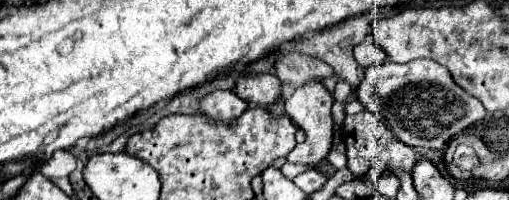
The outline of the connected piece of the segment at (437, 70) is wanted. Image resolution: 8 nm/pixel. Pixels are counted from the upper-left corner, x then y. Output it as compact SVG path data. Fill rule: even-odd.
M411 60L407 64L383 62L371 66L357 88L357 96L369 112L387 118L395 138L413 148L445 150L451 138L485 116L483 104L461 90L449 70L435 60Z

